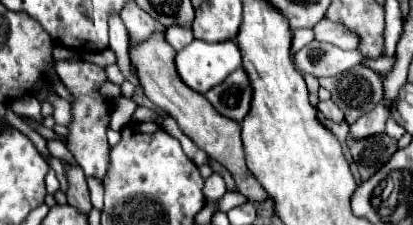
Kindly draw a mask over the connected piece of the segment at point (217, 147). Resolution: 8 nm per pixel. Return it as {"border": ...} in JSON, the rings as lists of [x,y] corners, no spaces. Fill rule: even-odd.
{"border":[[[162,33],[152,35],[148,41],[140,43],[138,47],[134,47],[130,51],[130,59],[136,65],[138,71],[138,79],[140,85],[144,87],[146,97],[158,105],[160,109],[164,109],[170,117],[176,119],[176,123],[180,125],[180,129],[212,159],[216,159],[218,163],[222,163],[234,177],[236,181],[236,189],[248,197],[248,201],[254,203],[262,203],[268,197],[268,193],[264,191],[264,187],[256,181],[256,177],[246,169],[246,161],[244,161],[244,147],[242,147],[242,139],[240,139],[240,123],[222,117],[204,95],[188,89],[188,85],[184,85],[184,81],[180,81],[180,75],[176,71],[174,65],[174,57],[176,51],[164,41]]]}

